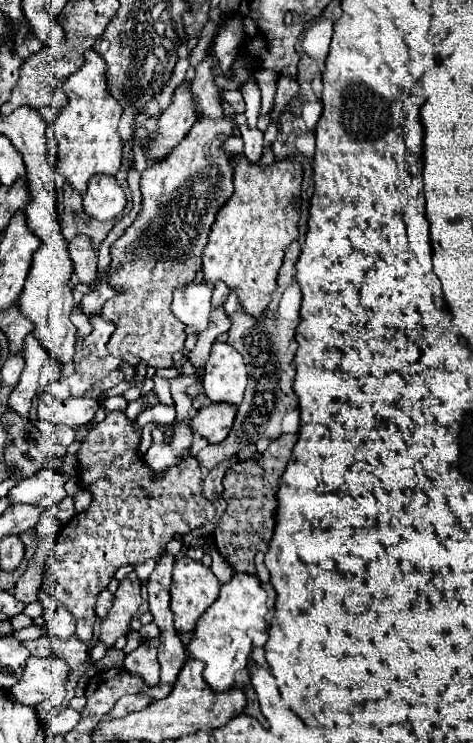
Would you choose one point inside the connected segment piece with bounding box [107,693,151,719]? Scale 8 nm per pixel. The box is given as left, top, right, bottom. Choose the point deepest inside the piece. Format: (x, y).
(131, 703)

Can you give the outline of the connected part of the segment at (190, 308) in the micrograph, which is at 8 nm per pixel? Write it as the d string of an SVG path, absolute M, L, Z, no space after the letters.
M189 281L185 289L175 289L171 311L185 325L187 333L203 331L211 313L211 289L205 283Z

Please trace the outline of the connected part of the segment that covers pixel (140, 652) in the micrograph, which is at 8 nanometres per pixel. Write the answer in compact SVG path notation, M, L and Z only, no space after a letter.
M145 639L133 653L125 657L123 669L133 675L141 675L147 685L159 683L159 663L157 663L159 639Z

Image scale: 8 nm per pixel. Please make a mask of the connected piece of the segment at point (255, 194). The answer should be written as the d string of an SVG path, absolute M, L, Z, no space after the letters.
M243 153L231 155L233 163L233 181L235 191L231 195L231 201L219 209L219 217L215 217L215 225L211 227L209 243L203 249L203 273L205 281L225 281L229 289L233 289L239 295L241 307L249 315L261 315L269 301L271 293L277 287L277 275L283 263L283 249L297 239L297 223L301 217L299 205L301 205L301 179L303 179L303 165L297 163L295 157L287 157L283 161L261 165L251 163Z

